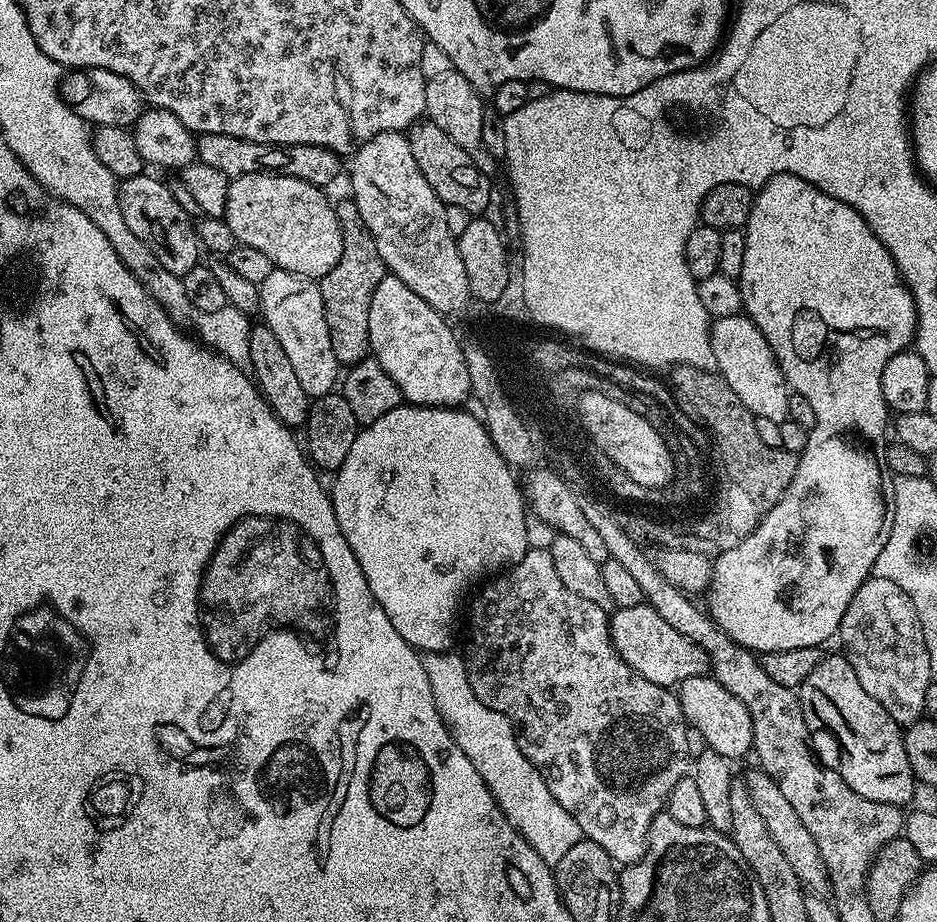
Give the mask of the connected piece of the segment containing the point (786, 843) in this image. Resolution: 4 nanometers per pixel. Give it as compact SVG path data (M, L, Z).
M755 770L746 776L746 783L750 790L750 796L754 806L758 806L758 814L762 814L762 822L766 822L766 830L774 834L774 842L778 842L778 847L782 849L782 854L786 854L786 862L790 862L794 874L798 874L801 884L812 894L824 894L829 891L828 871L818 854L818 842L806 830L802 823L802 818L798 818L798 810L790 806L790 802L778 790L778 782L773 776L767 776L763 770Z

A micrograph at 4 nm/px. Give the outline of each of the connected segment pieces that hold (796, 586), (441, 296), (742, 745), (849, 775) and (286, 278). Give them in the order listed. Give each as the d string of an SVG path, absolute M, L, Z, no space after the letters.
M783 172L767 180L752 197L750 218L742 231L746 238L746 258L742 258L742 274L738 283L744 312L752 319L754 326L762 330L762 338L766 338L789 389L795 395L806 398L806 402L810 402L810 407L814 409L816 424L809 431L806 450L799 453L796 473L783 498L759 517L756 529L739 542L738 546L721 551L715 557L712 565L712 582L706 593L708 599L706 611L718 627L726 630L726 634L730 634L734 642L757 654L774 650L820 648L831 636L833 639L839 633L840 623L846 614L846 606L850 606L854 594L872 575L874 562L878 554L882 554L882 548L886 546L894 526L896 482L891 469L885 464L884 431L887 428L889 431L890 428L890 409L882 394L882 370L886 370L886 362L890 362L894 354L905 351L913 343L916 334L916 307L914 298L907 292L904 280L900 277L894 258L890 256L886 246L882 246L874 230L870 230L862 214L846 206L846 202L838 202L838 198L818 190L816 185L806 182L800 176Z
M383 132L370 142L366 142L351 157L352 192L358 214L362 214L362 222L370 230L374 242L378 246L378 254L382 254L385 269L396 276L418 298L422 298L430 306L455 313L465 311L470 304L470 293L466 282L466 269L462 267L462 254L458 254L456 237L450 234L450 226L446 226L446 206L430 190L430 182L422 178L422 170L416 164L414 153L410 151L410 142L404 132Z
M711 674L686 678L678 685L680 709L684 715L684 723L694 730L699 730L702 738L706 738L708 747L722 754L733 762L739 761L739 756L744 756L753 751L752 739L754 726L750 718L750 710L726 686L719 684Z
M843 654L823 657L801 684L798 695L804 720L811 731L828 730L840 743L838 771L862 798L908 806L918 789L916 775L910 770L901 725L858 682L854 666Z
M273 267L272 273L259 286L263 323L274 330L282 350L286 350L302 390L306 390L306 394L313 398L333 391L337 387L342 366L336 360L334 346L330 346L330 330L326 326L326 310L319 283L309 276Z

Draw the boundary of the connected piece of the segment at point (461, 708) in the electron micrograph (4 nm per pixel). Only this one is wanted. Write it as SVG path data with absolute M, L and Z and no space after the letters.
M452 650L428 652L423 657L426 678L430 678L430 690L434 694L434 702L438 706L444 725L447 726L448 733L452 735L454 742L458 742L458 746L464 751L466 758L470 758L470 762L474 762L474 770L478 770L478 774L482 774L482 782L486 782L490 794L496 799L496 805L506 814L508 821L518 829L522 838L526 838L526 842L530 842L530 846L534 846L534 850L538 850L538 854L547 864L554 866L582 839L574 818L570 818L566 809L558 806L558 798L554 798L554 794L550 794L550 790L536 769L521 757L512 723L504 719L502 714L490 712L488 707L480 701L478 694L474 694L474 686L470 686L465 657L463 655L455 656L454 653L455 651Z

